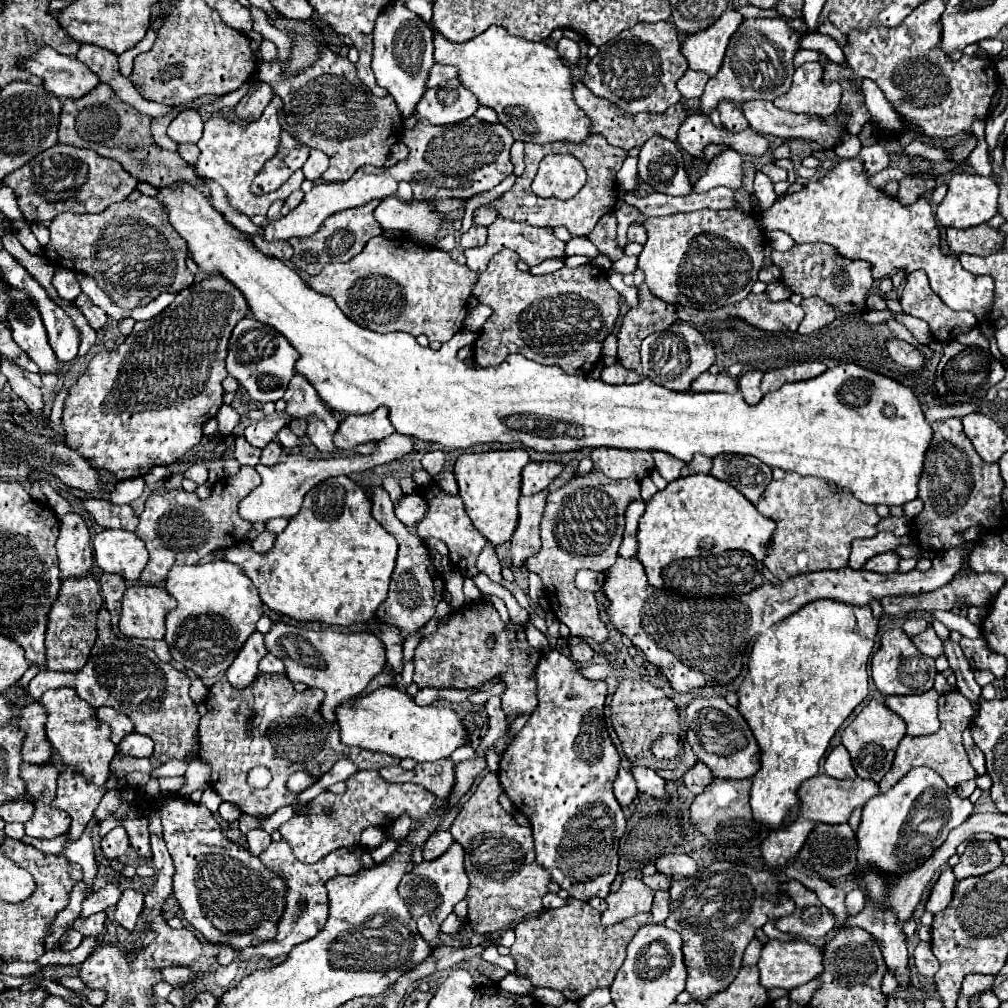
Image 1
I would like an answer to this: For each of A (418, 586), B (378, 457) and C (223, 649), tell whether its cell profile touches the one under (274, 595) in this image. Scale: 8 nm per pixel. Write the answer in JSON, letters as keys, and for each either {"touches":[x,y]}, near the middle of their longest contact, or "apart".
{"A":{"touches":[395,541]},"B":{"touches":[315,486]},"C":{"touches":[246,576]}}

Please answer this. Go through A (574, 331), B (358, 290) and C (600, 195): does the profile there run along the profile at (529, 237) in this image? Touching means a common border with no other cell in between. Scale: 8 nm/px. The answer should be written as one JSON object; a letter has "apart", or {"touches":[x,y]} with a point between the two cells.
{"A":{"touches":[496,253]},"B":{"touches":[470,269]},"C":{"touches":[524,223]}}

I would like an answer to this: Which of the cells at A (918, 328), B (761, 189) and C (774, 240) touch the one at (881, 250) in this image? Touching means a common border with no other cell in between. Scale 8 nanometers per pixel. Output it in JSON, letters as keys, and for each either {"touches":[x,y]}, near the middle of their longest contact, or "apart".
{"A":"apart","B":{"touches":[771,206]},"C":{"touches":[784,232]}}

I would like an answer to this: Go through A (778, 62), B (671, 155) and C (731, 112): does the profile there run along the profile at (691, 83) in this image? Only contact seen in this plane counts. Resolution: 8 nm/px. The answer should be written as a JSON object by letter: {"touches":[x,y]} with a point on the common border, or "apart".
{"A":{"touches":[704,88]},"B":"apart","C":"apart"}

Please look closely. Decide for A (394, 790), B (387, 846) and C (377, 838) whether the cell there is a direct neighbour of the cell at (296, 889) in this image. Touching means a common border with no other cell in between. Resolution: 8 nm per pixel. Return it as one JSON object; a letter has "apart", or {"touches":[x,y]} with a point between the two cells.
{"A":{"touches":[317,860]},"B":{"touches":[372,858]},"C":{"touches":[364,848]}}

